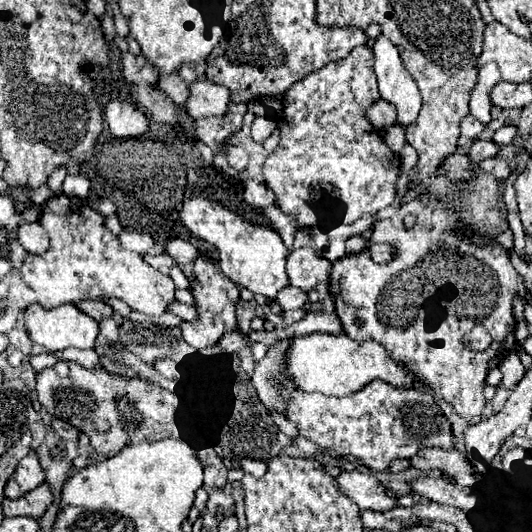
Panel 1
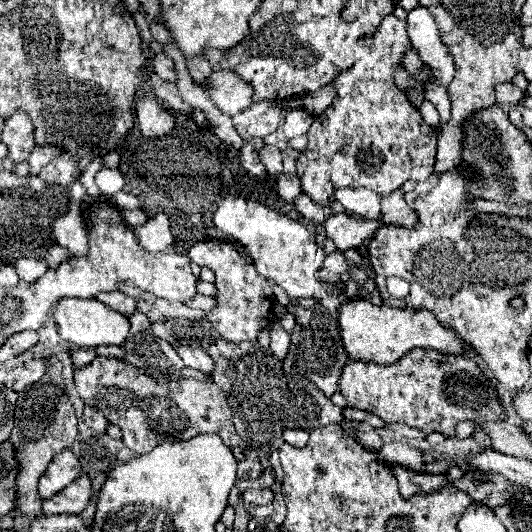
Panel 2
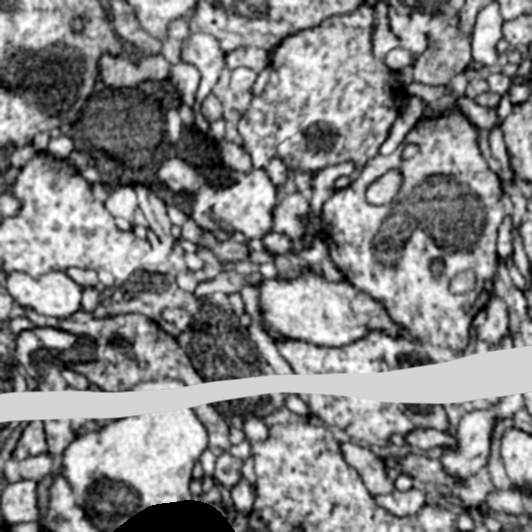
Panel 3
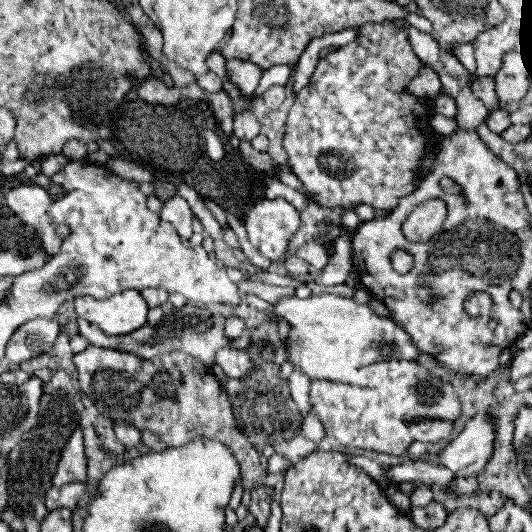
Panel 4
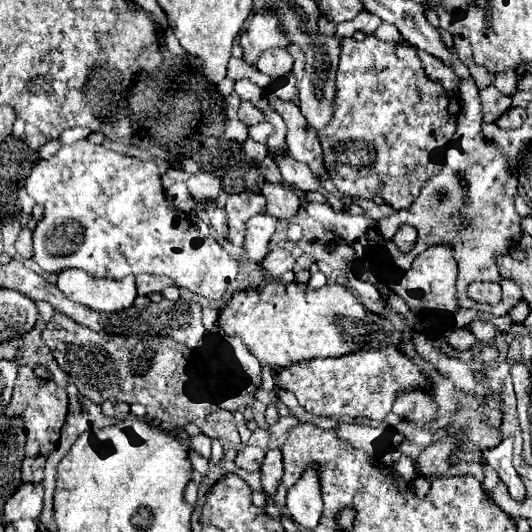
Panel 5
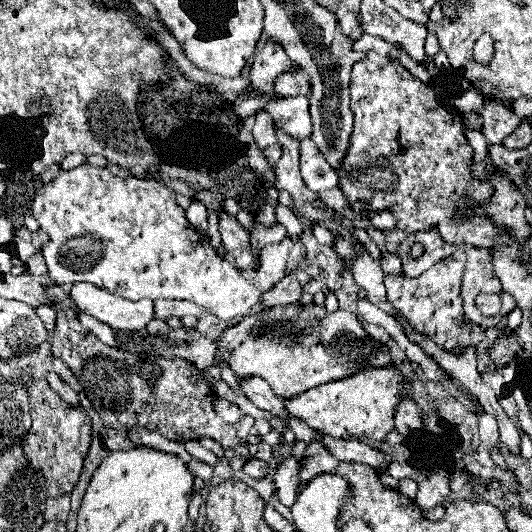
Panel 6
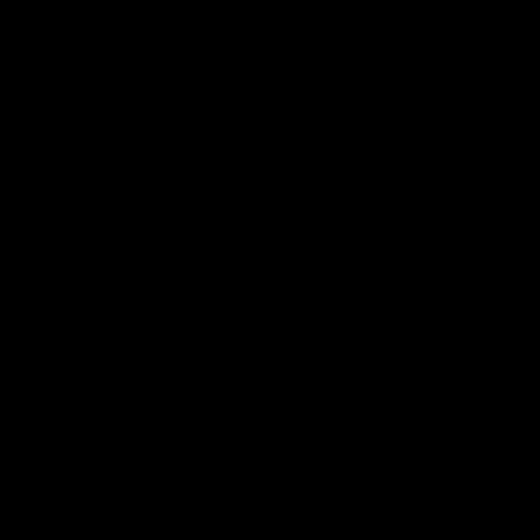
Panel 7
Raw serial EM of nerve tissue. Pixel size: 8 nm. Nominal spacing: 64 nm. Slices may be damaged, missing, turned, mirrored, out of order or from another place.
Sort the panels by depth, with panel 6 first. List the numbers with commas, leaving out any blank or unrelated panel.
6, 5, 4, 3, 1, 2

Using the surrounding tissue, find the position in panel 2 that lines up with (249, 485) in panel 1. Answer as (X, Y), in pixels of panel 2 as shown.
(289, 453)

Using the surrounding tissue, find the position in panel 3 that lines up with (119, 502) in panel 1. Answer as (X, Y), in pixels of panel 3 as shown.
(127, 464)

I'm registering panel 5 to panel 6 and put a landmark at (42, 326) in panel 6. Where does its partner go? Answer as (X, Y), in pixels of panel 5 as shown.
(33, 318)

